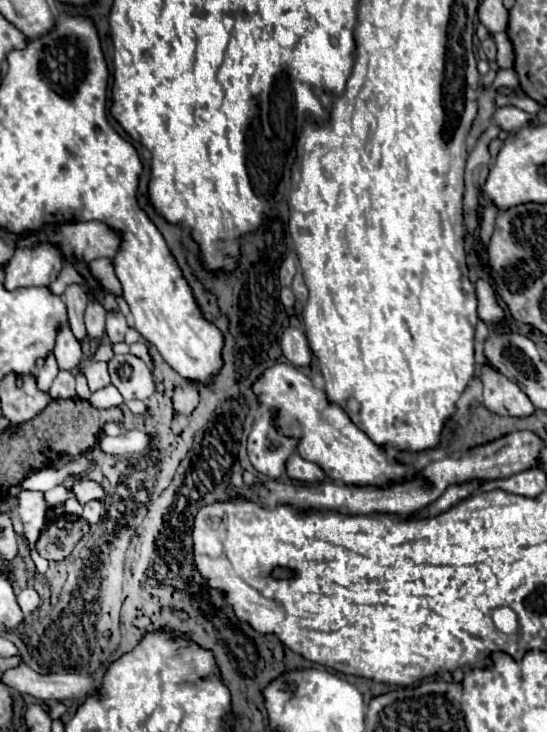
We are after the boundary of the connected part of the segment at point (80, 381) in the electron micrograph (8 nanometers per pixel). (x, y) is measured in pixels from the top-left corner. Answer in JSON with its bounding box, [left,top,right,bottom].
[76,370,91,400]

